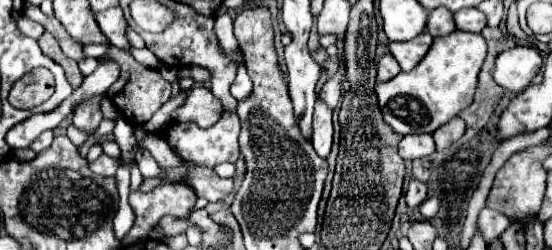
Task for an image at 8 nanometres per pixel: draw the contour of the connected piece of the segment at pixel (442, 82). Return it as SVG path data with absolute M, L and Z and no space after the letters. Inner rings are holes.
M451 32L433 40L425 58L411 70L401 72L387 82L377 84L377 98L383 120L399 134L411 132L433 132L473 102L477 86L477 74L487 54L487 44L481 34ZM405 96L407 100L393 100Z

